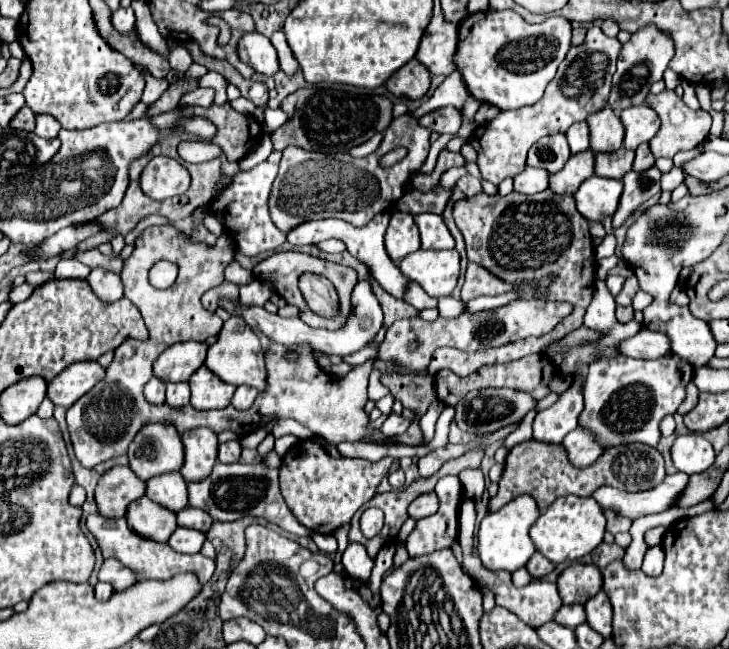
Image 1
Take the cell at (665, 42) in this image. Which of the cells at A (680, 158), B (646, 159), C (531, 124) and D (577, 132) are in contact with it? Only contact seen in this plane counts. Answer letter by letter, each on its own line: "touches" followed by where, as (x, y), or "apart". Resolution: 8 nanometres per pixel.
A: apart
B: apart
C: touches (613, 74)
D: apart

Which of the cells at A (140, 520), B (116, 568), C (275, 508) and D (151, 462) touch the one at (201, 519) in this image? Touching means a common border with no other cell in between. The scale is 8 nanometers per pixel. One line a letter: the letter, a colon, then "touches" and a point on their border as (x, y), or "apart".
A: touches (176, 519)
B: apart
C: touches (203, 510)
D: apart

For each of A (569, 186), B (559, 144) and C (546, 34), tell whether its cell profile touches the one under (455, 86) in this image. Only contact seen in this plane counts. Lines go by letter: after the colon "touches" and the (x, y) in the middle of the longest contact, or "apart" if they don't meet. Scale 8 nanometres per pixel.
A: apart
B: apart
C: touches (464, 81)

